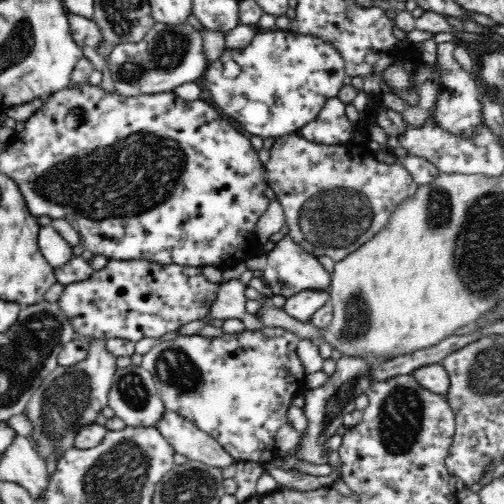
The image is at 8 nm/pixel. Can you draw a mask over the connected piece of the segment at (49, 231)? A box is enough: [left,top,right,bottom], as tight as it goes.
[37,225,75,270]

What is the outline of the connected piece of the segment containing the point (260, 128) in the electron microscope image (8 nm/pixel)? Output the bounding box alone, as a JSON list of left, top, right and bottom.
[202,28,346,140]

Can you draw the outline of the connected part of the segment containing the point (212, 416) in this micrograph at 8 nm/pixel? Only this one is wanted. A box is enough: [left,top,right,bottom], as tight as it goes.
[141,327,305,467]

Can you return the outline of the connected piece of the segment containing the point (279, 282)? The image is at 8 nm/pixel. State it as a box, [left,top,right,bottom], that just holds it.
[251,234,331,298]

